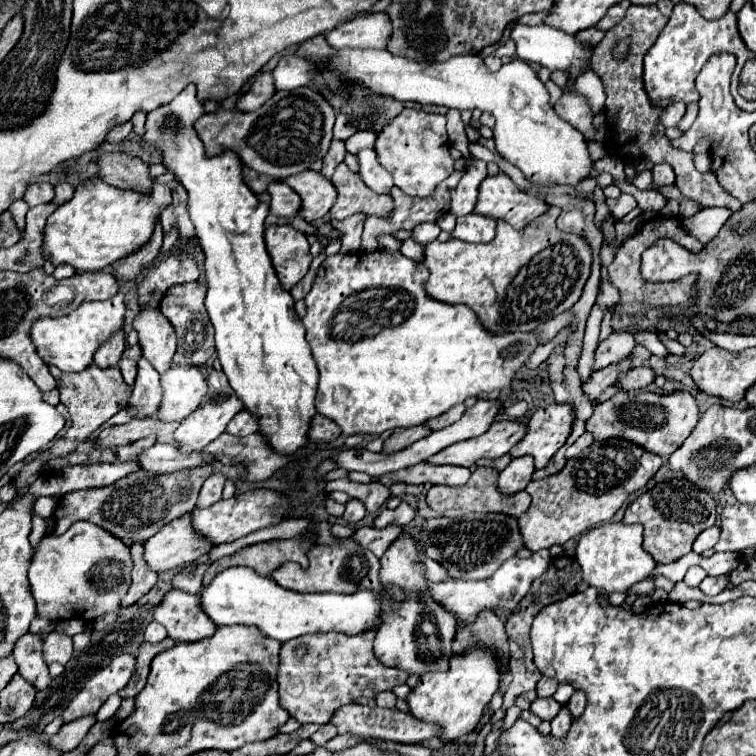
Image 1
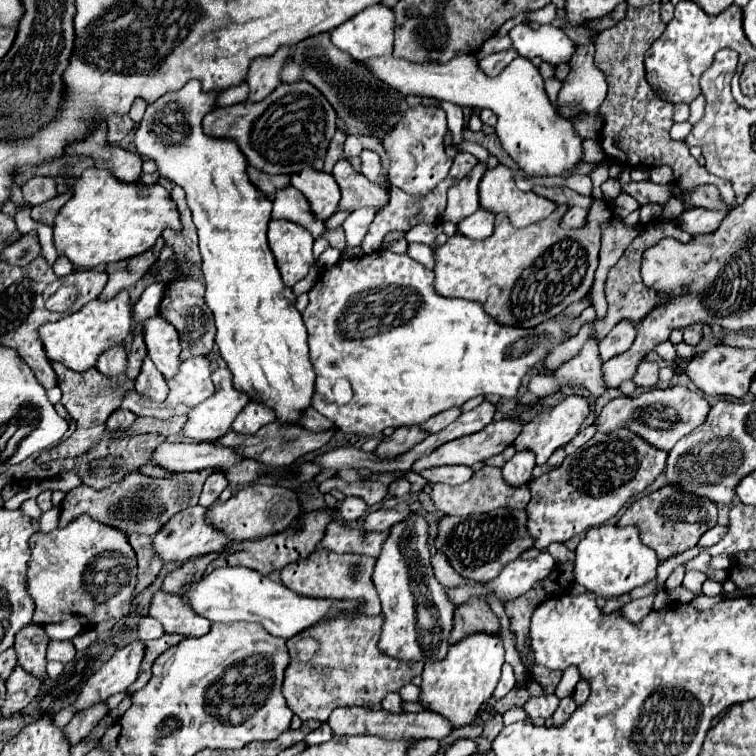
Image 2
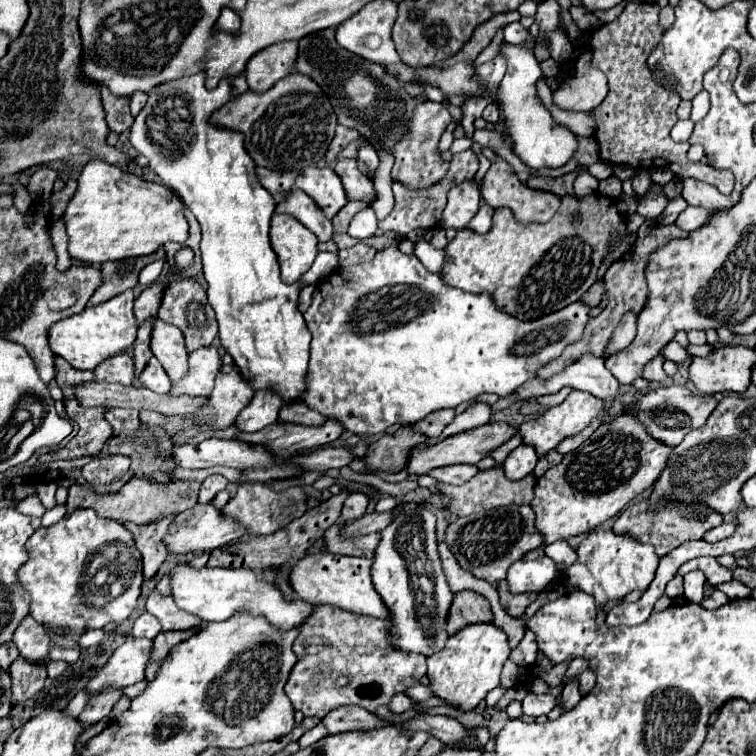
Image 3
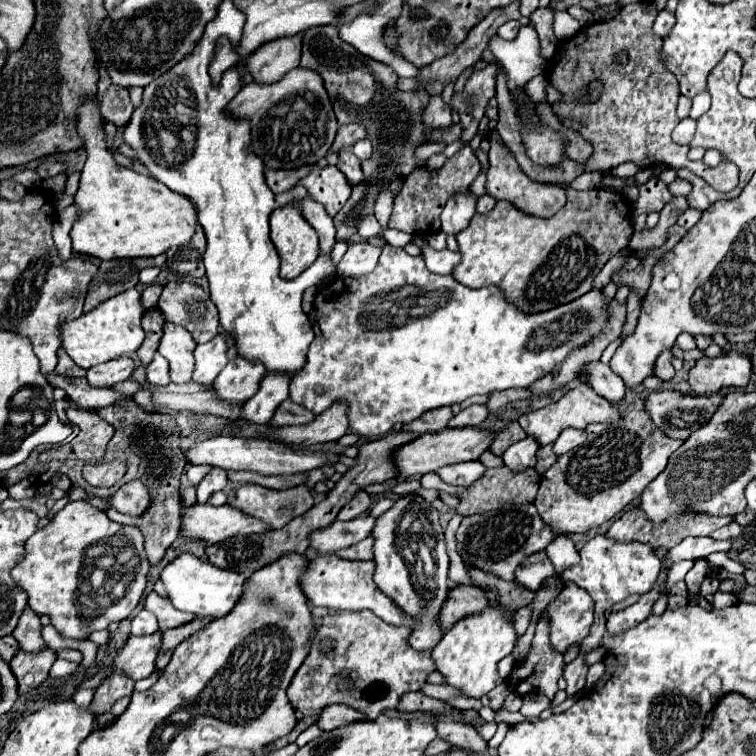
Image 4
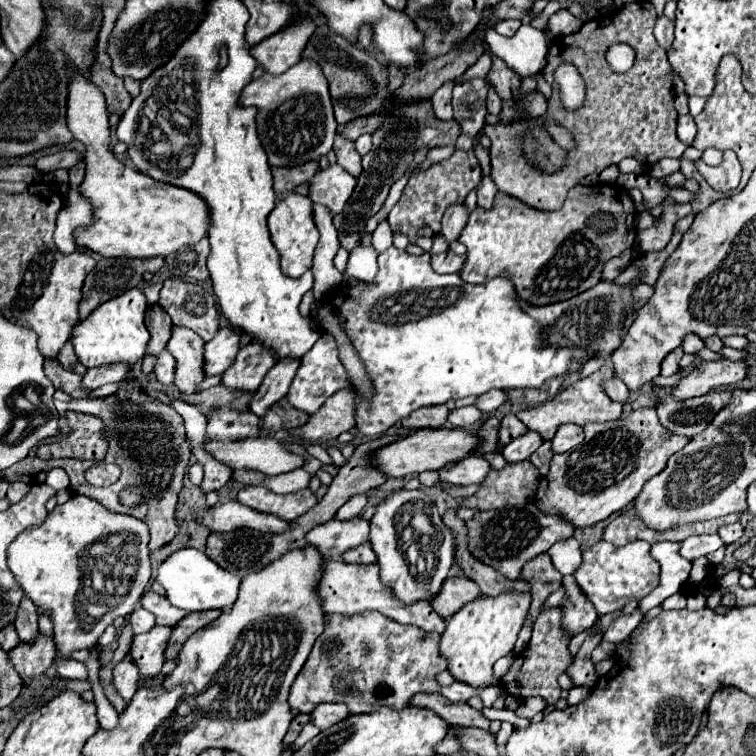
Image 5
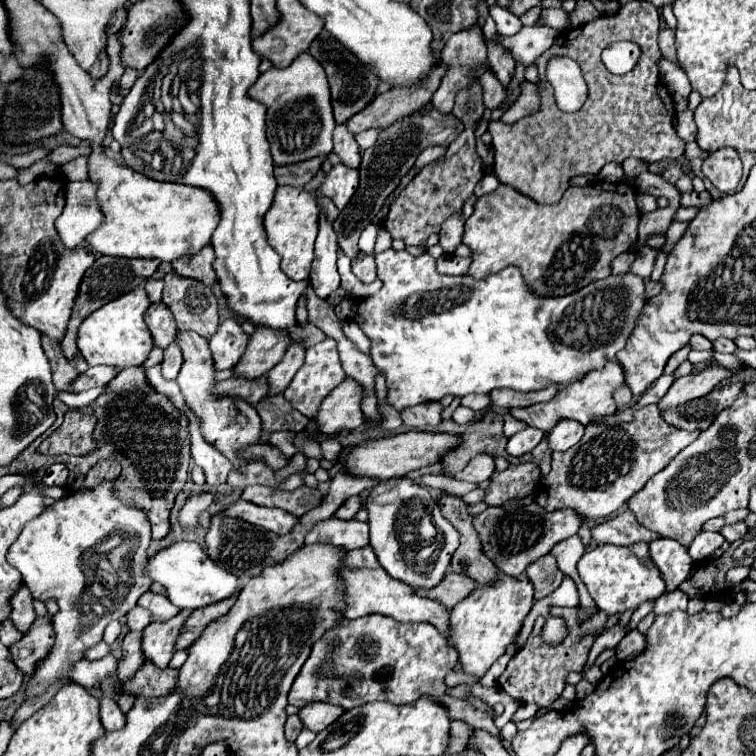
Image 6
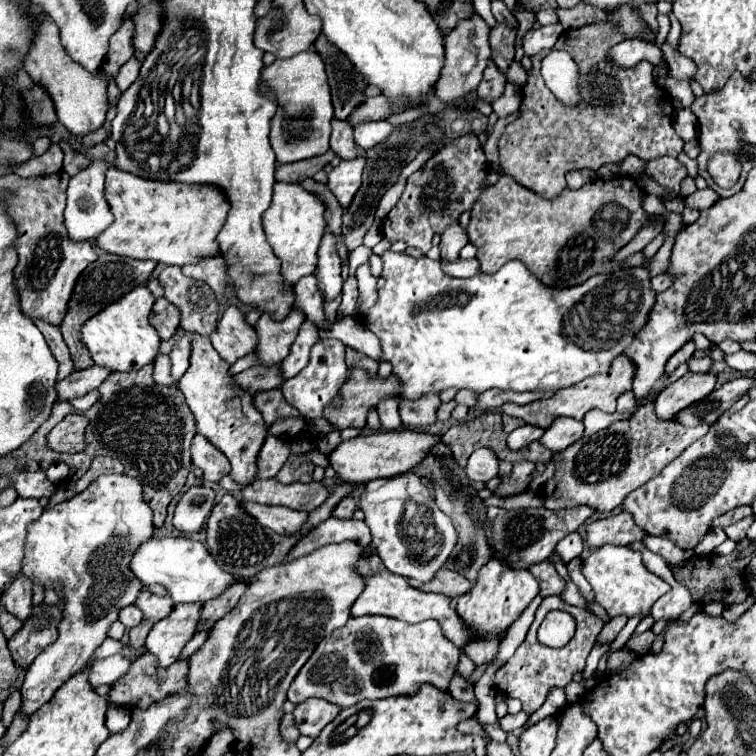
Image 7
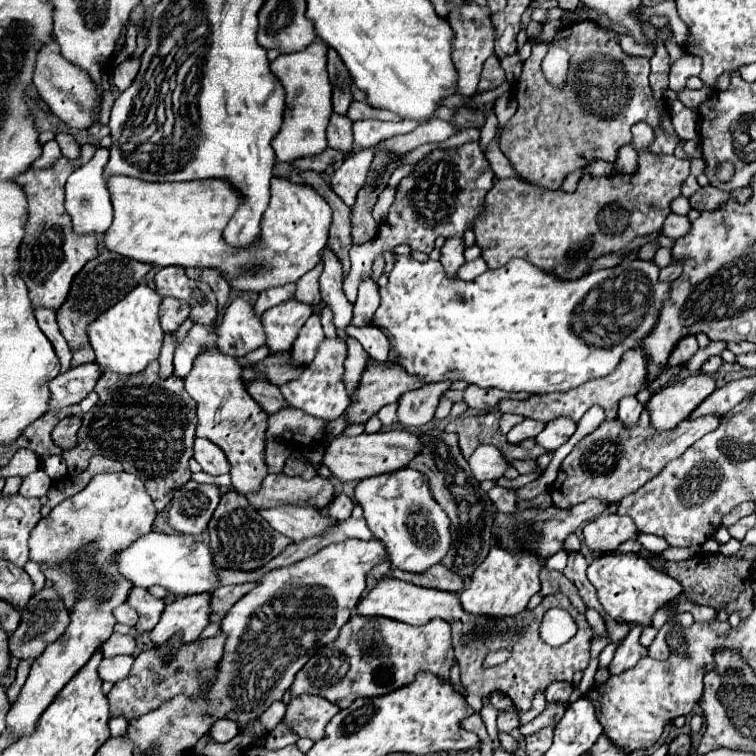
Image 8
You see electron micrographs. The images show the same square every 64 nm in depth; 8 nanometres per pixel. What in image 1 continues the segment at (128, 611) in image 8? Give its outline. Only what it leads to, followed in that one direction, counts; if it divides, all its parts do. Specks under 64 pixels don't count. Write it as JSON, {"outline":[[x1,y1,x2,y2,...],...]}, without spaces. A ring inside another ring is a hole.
{"outline":[[150,622,148,628,146,628,146,632,144,632,144,640,148,640,148,642,160,642,166,636,168,636,166,628,162,624,158,624,158,622]]}

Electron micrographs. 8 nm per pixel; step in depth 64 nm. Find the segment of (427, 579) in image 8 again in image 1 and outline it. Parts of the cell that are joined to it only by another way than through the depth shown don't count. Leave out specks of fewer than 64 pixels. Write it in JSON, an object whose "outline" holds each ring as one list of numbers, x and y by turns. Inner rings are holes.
{"outline":[[484,610,476,616,474,622,466,624,466,622,458,622,456,628,456,636,452,642,454,654,460,654,464,650,468,650,474,644,484,644,484,646,492,646,498,650,500,656,500,668,506,668,508,662,508,636,504,632,504,622,492,612,492,610]]}

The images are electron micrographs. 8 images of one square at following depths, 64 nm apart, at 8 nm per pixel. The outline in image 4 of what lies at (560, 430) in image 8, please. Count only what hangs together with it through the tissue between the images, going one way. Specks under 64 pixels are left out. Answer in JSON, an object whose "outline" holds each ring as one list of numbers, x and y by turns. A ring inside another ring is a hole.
{"outline":[[568,428,564,434,560,434,558,436,558,440,554,442,554,452,560,456,560,454,566,454,568,450,572,450,572,448,576,448,576,446,580,446,582,442,586,440,586,432,584,430,572,430,572,428]]}

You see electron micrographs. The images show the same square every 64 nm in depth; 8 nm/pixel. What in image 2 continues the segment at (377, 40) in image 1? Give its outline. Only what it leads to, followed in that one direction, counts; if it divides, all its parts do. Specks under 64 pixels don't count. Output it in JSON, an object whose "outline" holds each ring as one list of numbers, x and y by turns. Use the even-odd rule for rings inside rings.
{"outline":[[374,4,372,8,356,14,352,20,346,20,338,28,334,28,332,42,356,60,392,56,392,28,392,8]]}

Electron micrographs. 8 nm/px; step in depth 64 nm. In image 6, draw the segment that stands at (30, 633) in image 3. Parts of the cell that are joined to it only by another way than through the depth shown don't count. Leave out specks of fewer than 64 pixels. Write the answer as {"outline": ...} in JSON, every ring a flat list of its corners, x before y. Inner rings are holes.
{"outline":[[20,584,20,588,16,590,16,594,12,596,10,606,12,606,10,618,16,624,16,628,22,634,28,632,28,628,32,626,32,622,36,618,36,612,34,612,34,606,32,606,32,594,28,592,28,588,24,588,24,584]]}

